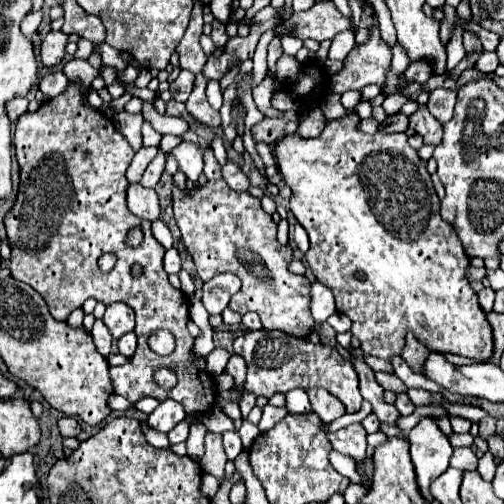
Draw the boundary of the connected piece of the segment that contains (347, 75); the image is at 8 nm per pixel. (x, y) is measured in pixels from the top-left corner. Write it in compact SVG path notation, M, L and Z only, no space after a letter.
M372 16L370 20L368 40L354 46L344 58L344 68L330 76L332 88L338 94L344 94L346 90L360 90L368 84L378 84L382 90L386 88L386 70L390 70L392 48L380 36L378 18Z

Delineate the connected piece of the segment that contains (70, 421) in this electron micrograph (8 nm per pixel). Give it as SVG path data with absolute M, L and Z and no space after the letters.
M64 416L58 420L58 428L60 428L60 434L62 436L78 436L82 432L80 424L76 418L70 418L70 416Z

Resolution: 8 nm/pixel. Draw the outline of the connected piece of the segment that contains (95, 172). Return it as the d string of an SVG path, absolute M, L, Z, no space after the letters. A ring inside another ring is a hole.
M70 80L68 88L50 98L48 104L38 108L34 114L24 112L18 122L16 122L16 132L14 132L14 148L16 148L16 158L20 164L20 192L16 198L14 208L6 216L4 224L8 230L8 240L12 248L12 258L10 258L10 270L12 276L30 284L36 292L42 294L46 300L50 314L56 320L66 320L72 310L80 308L86 298L96 298L102 300L104 304L112 302L126 302L134 312L136 312L136 334L138 334L138 348L132 356L130 364L121 366L110 366L109 373L112 378L113 392L128 398L132 404L142 400L144 396L154 396L160 402L170 396L172 400L180 402L186 412L208 412L216 400L216 386L214 380L206 374L204 360L196 362L190 360L188 352L194 344L194 338L186 330L188 322L189 301L182 290L176 290L168 282L168 274L162 268L162 256L164 248L162 244L152 236L150 224L152 222L142 222L140 218L134 218L130 210L126 210L126 170L134 158L134 150L126 142L126 138L116 130L110 118L106 118L100 110L92 108L86 102L86 94L82 92L84 86L78 80ZM134 226L144 226L144 242L140 248L128 248L124 244L124 236L130 228ZM112 252L116 254L118 262L110 272L100 272L96 260L104 254ZM132 264L142 264L144 266L144 276L134 278L130 276ZM158 330L168 330L176 338L176 350L168 356L160 356L148 346L148 338L158 332ZM158 368L170 368L178 384L172 390L164 390L156 384L154 374Z

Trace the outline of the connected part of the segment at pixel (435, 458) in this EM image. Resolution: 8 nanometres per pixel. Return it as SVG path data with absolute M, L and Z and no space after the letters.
M422 416L420 422L410 430L408 442L420 492L430 502L432 496L428 486L448 468L448 460L452 456L450 440L438 428L436 416Z

